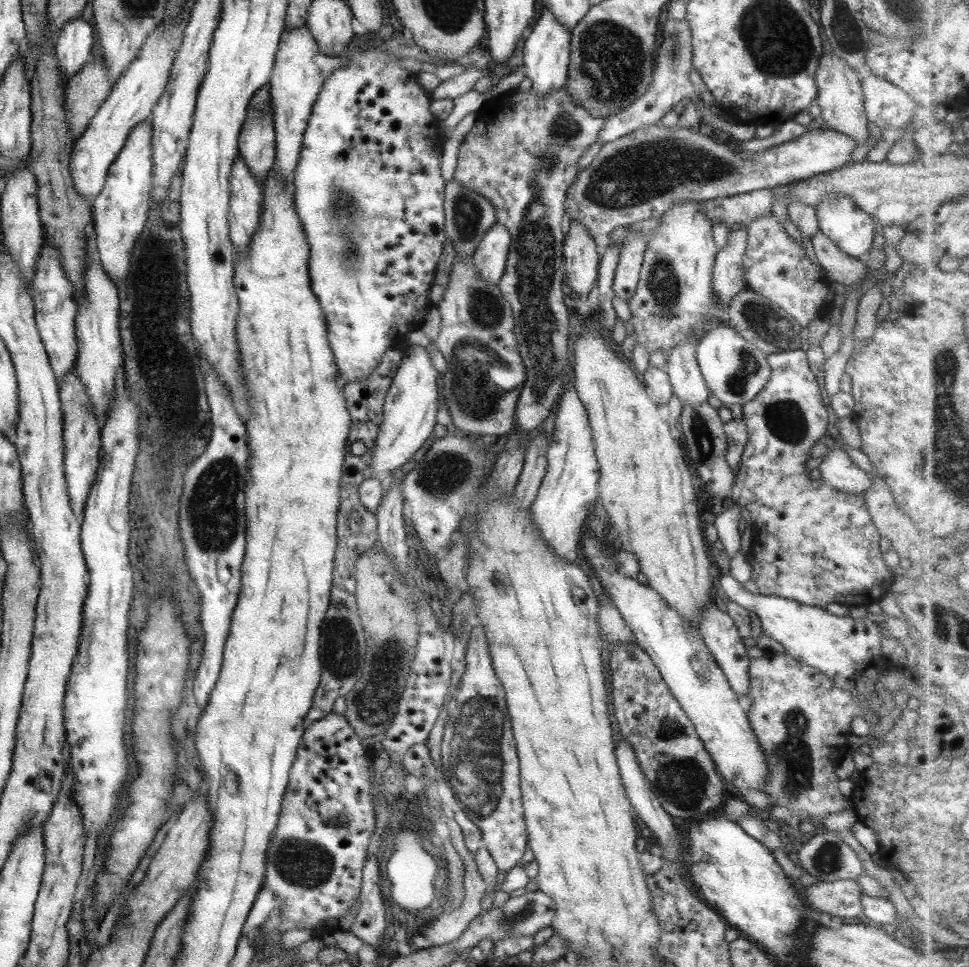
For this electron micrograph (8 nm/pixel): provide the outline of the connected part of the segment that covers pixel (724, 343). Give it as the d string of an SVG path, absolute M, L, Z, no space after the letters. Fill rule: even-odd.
M717 324L701 336L695 349L695 360L711 396L715 396L724 407L742 405L755 398L770 376L766 355L741 338L728 324Z

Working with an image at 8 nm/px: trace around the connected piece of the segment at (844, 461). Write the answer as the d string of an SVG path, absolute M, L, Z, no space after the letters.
M834 447L817 466L821 481L845 494L861 495L871 486L869 474L859 469L843 449Z

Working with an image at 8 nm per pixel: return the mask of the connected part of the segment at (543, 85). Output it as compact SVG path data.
M543 5L539 19L531 26L530 33L524 39L522 54L523 72L531 81L531 90L535 97L543 97L565 87L570 57L570 29L561 26L547 10L547 6Z

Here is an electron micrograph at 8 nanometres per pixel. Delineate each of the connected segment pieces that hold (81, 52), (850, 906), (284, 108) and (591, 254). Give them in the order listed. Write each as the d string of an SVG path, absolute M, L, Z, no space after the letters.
M82 16L69 18L55 38L55 58L62 76L72 78L90 57L93 30Z
M822 879L799 889L802 898L805 898L814 913L827 912L831 917L853 918L859 916L863 910L859 901L862 892L857 880Z
M297 26L293 30L283 30L279 36L277 50L275 51L273 70L267 85L270 106L272 107L272 125L275 132L274 148L277 174L283 182L291 184L293 168L299 159L299 150L307 120L311 115L312 104L315 103L323 82L337 70L344 66L347 57L325 56L319 52L315 40L305 26Z
M570 223L563 236L562 255L566 289L574 298L588 294L597 278L599 256L593 238L581 224Z

